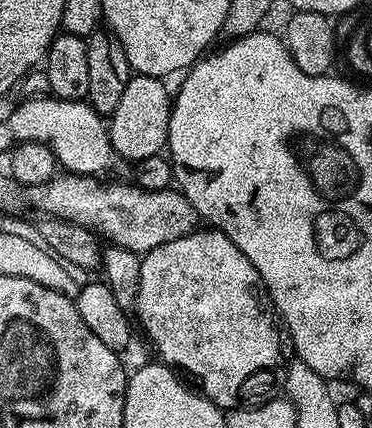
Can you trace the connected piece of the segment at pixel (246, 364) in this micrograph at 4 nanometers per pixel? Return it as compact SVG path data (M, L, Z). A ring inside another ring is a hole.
M198 228L179 240L171 240L142 257L135 318L153 341L156 357L184 375L207 400L228 412L238 409L241 389L252 374L280 364L285 350L287 354L287 342L274 311L263 297L261 277L251 260L221 230L205 229Z

